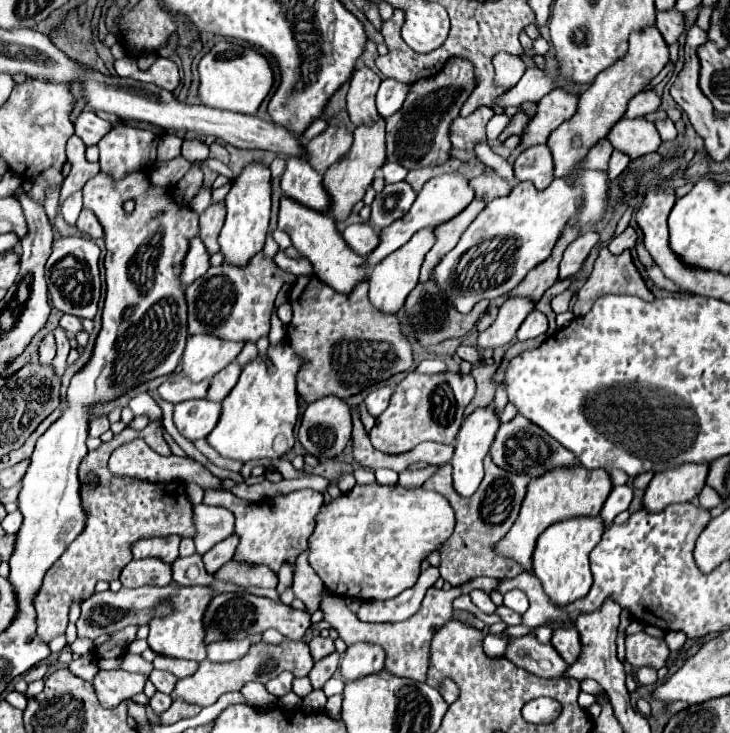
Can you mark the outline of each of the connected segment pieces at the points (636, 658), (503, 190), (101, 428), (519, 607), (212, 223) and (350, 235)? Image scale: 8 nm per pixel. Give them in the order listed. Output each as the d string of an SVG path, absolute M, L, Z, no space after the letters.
M629 634L625 640L627 660L635 666L655 666L661 668L667 662L669 648L663 640L651 638L649 634Z
M477 176L469 180L469 186L475 190L475 198L483 202L491 202L497 196L507 196L511 184L499 176Z
M95 416L91 422L89 422L89 436L93 438L99 438L103 432L109 430L109 420L107 416Z
M509 590L503 596L503 604L509 606L511 610L515 610L517 614L523 614L527 610L527 596L521 590Z
M211 204L199 216L199 238L205 244L209 254L219 252L217 236L219 236L219 230L223 228L223 218L225 218L225 206L223 204Z
M363 222L347 226L341 236L347 242L347 246L351 250L355 250L357 254L361 254L361 256L367 256L379 242L377 232L369 224L363 224Z

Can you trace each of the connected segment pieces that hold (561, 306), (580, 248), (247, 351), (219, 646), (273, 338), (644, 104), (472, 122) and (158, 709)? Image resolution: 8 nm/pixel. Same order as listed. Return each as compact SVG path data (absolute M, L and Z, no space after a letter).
M565 290L563 294L557 294L557 296L551 300L551 308L555 310L555 314L567 312L569 300L571 300L571 292L569 292L569 290Z
M585 232L581 234L577 240L573 240L565 254L563 254L563 260L559 264L559 280L565 280L565 278L571 278L573 274L579 272L579 268L583 266L587 254L591 252L591 248L599 242L599 234L597 232Z
M247 342L247 344L243 346L243 350L241 350L241 354L237 356L237 364L243 368L245 364L249 364L249 362L255 360L255 358L257 358L257 348L255 348L253 342Z
M227 640L227 642L213 642L207 646L207 660L209 662L233 662L241 660L249 650L249 640Z
M275 308L271 315L271 328L268 334L268 339L271 344L284 342L287 337L287 326L283 324L277 316Z
M653 90L641 92L635 98L631 98L629 108L623 114L623 118L641 118L641 116L645 116L649 112L655 112L659 108L659 104L661 104L661 100L659 100L659 96Z
M481 106L477 112L473 112L467 118L457 118L451 126L451 144L453 148L461 148L467 152L473 152L477 144L485 140L485 124L493 116L493 108Z
M155 692L153 694L153 698L149 700L149 704L151 704L151 708L155 710L155 714L161 714L163 710L167 710L167 706L171 706L171 696L169 694L163 694L163 692Z

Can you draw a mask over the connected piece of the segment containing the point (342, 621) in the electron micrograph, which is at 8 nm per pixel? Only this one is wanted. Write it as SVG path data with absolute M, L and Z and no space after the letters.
M473 578L461 586L443 590L443 588L435 588L431 586L423 598L421 608L405 622L395 622L395 624L373 624L373 622L363 622L357 618L355 612L351 612L343 602L339 608L339 602L335 596L329 596L321 602L321 610L325 612L325 620L337 628L339 636L345 640L347 646L357 644L357 642L369 642L369 644L377 644L385 650L385 670L401 676L401 678L411 678L417 682L423 682L427 676L427 666L429 666L429 642L431 642L431 634L435 634L435 630L451 620L451 602L461 596L461 594L469 594L473 588L483 588L485 592L491 592L493 588L497 588L495 578Z

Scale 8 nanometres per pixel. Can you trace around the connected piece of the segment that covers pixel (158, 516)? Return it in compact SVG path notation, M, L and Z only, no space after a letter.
M149 422L149 426L141 432L135 432L131 428L125 428L121 434L115 434L111 442L101 444L97 450L89 452L87 458L81 462L79 466L79 474L85 476L85 486L81 490L83 502L85 502L85 510L87 510L87 526L85 530L67 546L65 554L61 554L61 558L47 570L43 586L35 598L35 610L37 610L37 634L43 642L51 642L57 636L65 634L65 628L69 624L69 608L75 602L85 602L87 598L91 598L95 582L97 580L117 580L123 566L131 562L131 542L143 538L143 536L167 536L167 534L179 534L179 536L193 536L193 526L191 526L191 502L185 496L185 488L179 482L171 482L171 496L169 496L169 484L149 484L149 482L135 482L129 478L115 478L111 476L111 472L107 470L107 460L111 456L111 452L135 438L145 440L155 452L162 456L169 456L171 448L163 438L163 432L159 428L159 424Z

